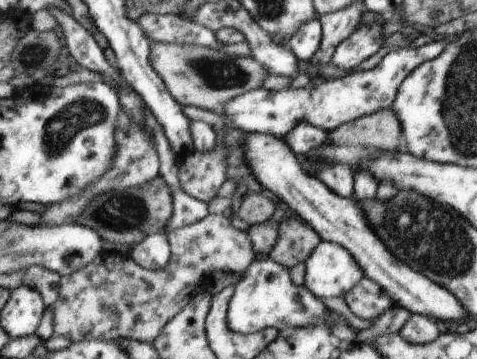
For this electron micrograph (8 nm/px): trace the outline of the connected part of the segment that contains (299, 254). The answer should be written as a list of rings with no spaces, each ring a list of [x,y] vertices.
[[[288,214],[288,220],[281,220],[278,226],[278,242],[270,250],[269,258],[284,268],[306,262],[312,250],[320,244],[321,238],[308,224]]]

